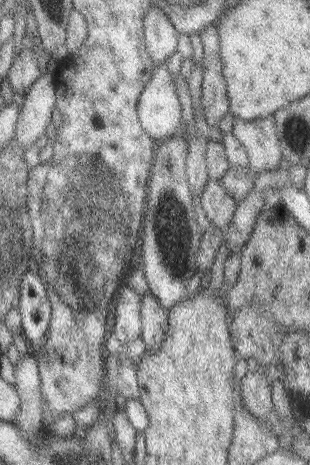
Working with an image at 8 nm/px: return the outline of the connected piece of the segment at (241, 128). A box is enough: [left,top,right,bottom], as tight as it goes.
[231,115,282,175]

